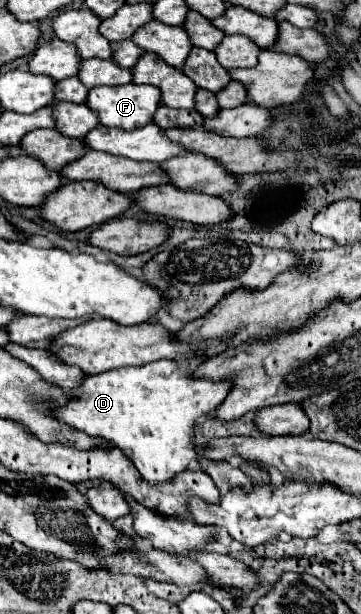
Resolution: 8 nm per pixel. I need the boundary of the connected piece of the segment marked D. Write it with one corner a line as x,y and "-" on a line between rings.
156,360
144,366
128,366
118,370
108,370
96,376
84,376
82,384
72,392
74,400
66,404
66,408
56,408
58,418
62,422
70,422
70,426
78,426
78,430
90,436
102,436
116,444
116,448
130,452
130,460
142,474
148,484
172,482
176,474
184,472
192,460
196,460
196,446
192,444
194,424
200,416
208,416
220,402
226,398
230,390
230,382
206,382
194,380
188,372
188,362
176,360

